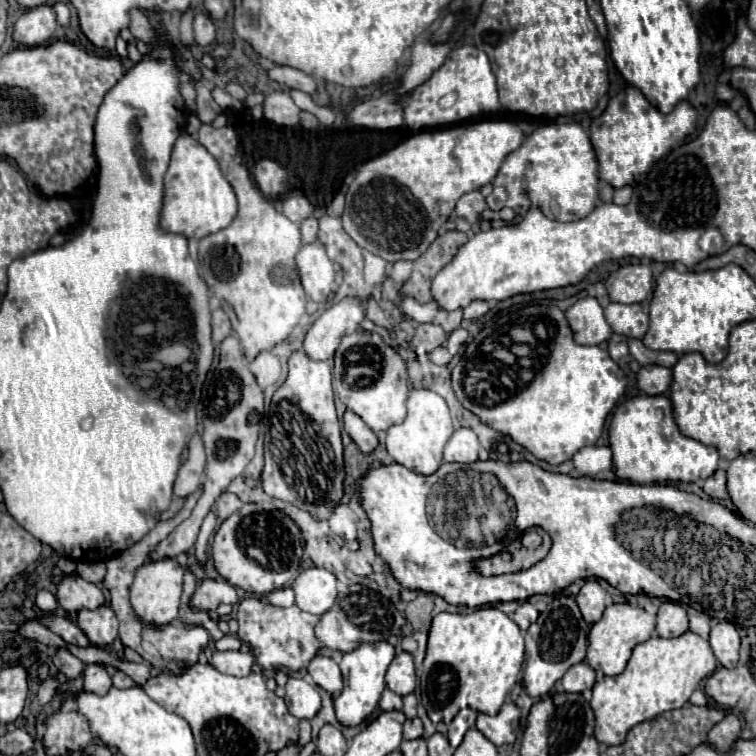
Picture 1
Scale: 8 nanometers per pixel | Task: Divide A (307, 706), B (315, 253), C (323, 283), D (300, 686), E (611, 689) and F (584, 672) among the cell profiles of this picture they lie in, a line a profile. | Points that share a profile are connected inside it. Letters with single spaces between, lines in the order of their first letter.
A D
B C
E
F

